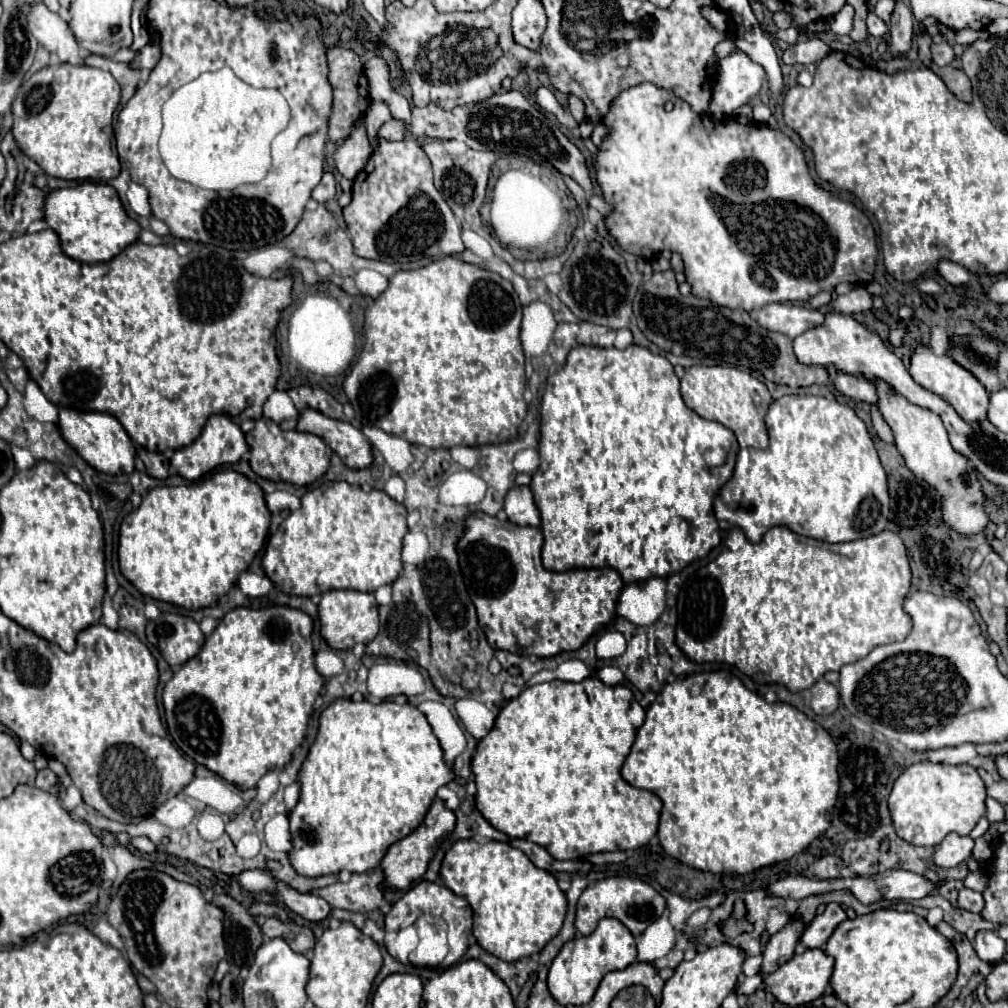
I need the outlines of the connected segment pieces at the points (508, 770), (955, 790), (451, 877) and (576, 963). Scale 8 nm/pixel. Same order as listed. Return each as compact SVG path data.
M588 677L580 683L568 683L568 681L558 681L556 679L556 681L550 681L550 683L538 683L538 685L522 689L522 693L516 699L510 699L506 703L506 707L500 709L492 731L484 739L478 741L478 747L476 747L476 753L474 753L474 759L472 759L472 773L474 773L476 787L478 787L478 791L476 791L478 811L498 831L506 833L512 839L528 839L530 837L532 843L544 847L558 861L582 859L586 855L600 853L600 851L628 851L628 849L638 849L638 847L646 845L656 835L662 801L654 793L644 791L644 789L636 789L620 777L620 767L622 767L624 759L628 757L630 747L632 747L634 737L636 737L636 731L642 723L644 723L644 709L638 705L632 691L624 685L608 687L594 677Z
M922 761L910 765L894 781L888 809L898 837L912 845L936 847L948 833L968 835L986 811L984 799L986 787L974 767Z
M460 839L446 851L440 867L440 877L450 891L468 899L474 911L472 931L476 941L488 953L504 961L518 961L522 957L542 951L544 945L562 929L562 921L566 917L566 895L558 889L556 879L548 871L534 867L520 849L514 849L508 843L502 841L478 843L474 839Z
M602 919L592 935L576 937L560 949L548 971L548 989L560 1005L586 1005L606 973L626 969L634 961L636 943L632 933L618 919Z

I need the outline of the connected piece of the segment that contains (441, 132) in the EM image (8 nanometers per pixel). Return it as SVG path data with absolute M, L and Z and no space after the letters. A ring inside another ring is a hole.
M504 91L496 93L490 99L460 105L452 111L440 109L436 103L428 107L412 107L412 123L410 133L414 137L436 137L436 139L458 139L478 151L498 151L498 153L518 153L524 157L534 159L536 163L548 161L554 165L562 175L570 175L586 193L592 193L594 181L590 179L590 171L586 165L584 155L578 151L574 143L558 129L558 125L544 117L544 113L532 107L522 93L518 91Z

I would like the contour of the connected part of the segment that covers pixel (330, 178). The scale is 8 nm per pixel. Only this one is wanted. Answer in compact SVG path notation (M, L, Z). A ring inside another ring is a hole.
M324 173L322 181L316 185L316 189L312 191L312 199L316 199L318 203L326 203L330 199L334 199L334 193L336 193L336 181L334 181L334 175L332 173Z

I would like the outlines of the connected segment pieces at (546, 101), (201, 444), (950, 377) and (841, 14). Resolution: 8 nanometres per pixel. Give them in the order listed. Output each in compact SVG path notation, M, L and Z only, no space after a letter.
M540 85L540 87L536 89L536 103L538 103L542 109L546 109L546 111L554 113L560 121L564 121L564 125L566 125L568 129L572 129L572 127L576 125L576 123L574 123L574 119L568 115L568 111L564 111L564 109L558 105L558 101L556 101L554 93L552 93L548 87Z
M212 415L204 425L202 435L192 445L188 445L184 449L178 449L174 453L174 457L170 459L170 463L184 479L196 481L196 479L204 477L206 473L210 473L212 469L216 469L218 465L238 463L242 459L242 455L248 453L248 449L250 447L248 447L246 439L244 439L244 433L236 423L232 423L226 415Z
M920 345L910 359L910 375L918 385L922 385L924 389L936 393L946 403L950 403L964 421L976 423L976 421L986 419L986 411L988 411L988 405L990 405L988 391L982 387L982 383L978 383L978 379L970 371L966 371L964 367L954 363L948 355L938 357L928 347Z
M844 5L832 19L830 19L830 29L834 35L848 35L852 29L852 15L854 9L850 5Z

